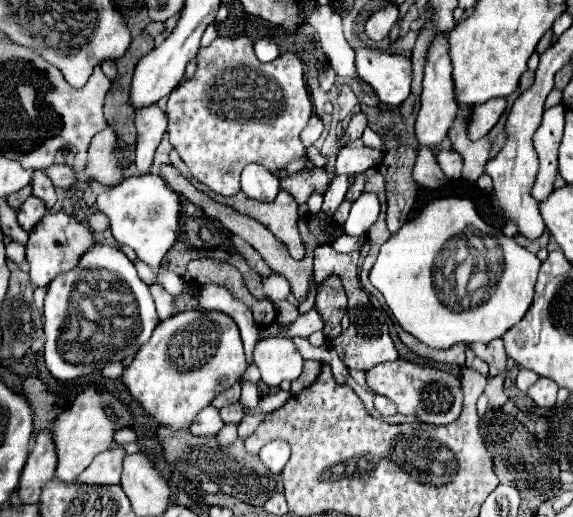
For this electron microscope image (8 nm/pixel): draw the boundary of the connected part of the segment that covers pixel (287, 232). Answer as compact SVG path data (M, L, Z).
M171 150L169 152L169 162L171 162L171 166L175 166L183 176L187 176L199 190L203 190L203 192L207 192L213 200L217 200L217 202L221 202L221 204L227 204L227 206L231 206L231 208L235 208L237 212L241 212L241 214L245 214L245 216L249 216L249 218L255 218L257 222L261 222L265 228L269 228L287 248L289 248L289 254L295 258L295 260L301 260L303 256L305 256L305 246L303 246L303 240L301 240L301 236L299 236L299 230L297 230L297 220L299 220L299 214L297 214L297 202L295 202L295 198L289 194L289 192L285 192L285 190L281 190L279 192L279 196L277 196L277 200L275 202L255 202L255 200L251 200L251 198L247 198L243 192L239 192L237 196L231 196L231 198L225 198L225 196L219 196L219 194L215 194L215 192L211 192L207 186L203 186L203 184L199 184L193 176L191 176L191 172L189 172L189 168L181 162L181 158L179 158L179 154L175 152L175 150Z

